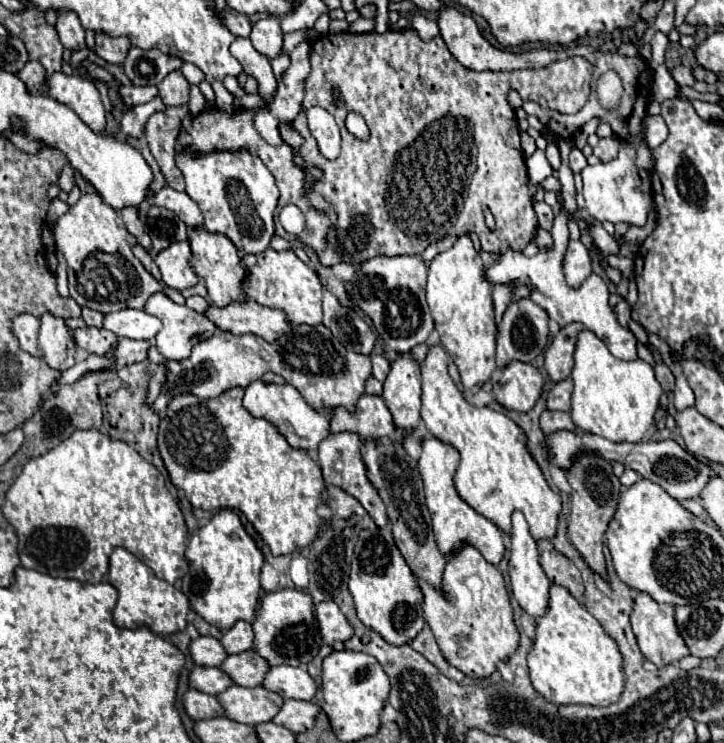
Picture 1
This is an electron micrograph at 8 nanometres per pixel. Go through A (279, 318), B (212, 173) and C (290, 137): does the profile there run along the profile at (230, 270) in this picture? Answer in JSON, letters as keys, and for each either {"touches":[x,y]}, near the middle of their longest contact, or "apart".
{"A":{"touches":[226,303]},"B":{"touches":[227,238]},"C":"apart"}

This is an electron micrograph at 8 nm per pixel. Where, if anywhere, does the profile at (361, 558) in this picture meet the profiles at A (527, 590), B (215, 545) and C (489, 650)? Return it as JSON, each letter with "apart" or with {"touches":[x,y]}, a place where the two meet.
{"A":"apart","B":"apart","C":{"touches":[421,600]}}

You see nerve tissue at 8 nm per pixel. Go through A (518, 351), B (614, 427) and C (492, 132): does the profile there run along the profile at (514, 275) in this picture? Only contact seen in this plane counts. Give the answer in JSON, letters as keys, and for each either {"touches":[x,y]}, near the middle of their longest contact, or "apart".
{"A":{"touches":[542,307]},"B":{"touches":[608,346]},"C":{"touches":[511,250]}}

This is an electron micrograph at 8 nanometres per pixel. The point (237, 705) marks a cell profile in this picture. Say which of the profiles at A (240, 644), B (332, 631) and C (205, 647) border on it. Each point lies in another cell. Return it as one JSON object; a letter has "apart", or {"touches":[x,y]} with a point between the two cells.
{"A":"apart","B":"apart","C":"apart"}

